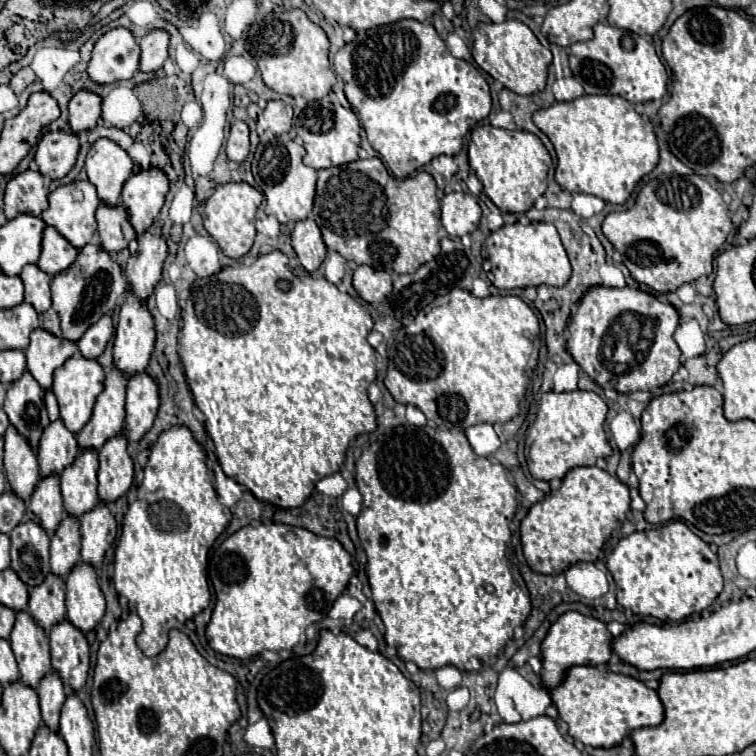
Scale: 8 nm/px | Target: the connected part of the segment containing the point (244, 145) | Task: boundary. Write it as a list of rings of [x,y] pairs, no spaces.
[[[232,122],[230,136],[226,142],[226,154],[234,162],[244,162],[250,150],[250,138],[248,138],[248,126],[244,122]]]

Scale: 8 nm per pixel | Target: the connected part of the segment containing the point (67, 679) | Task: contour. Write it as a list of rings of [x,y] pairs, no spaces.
[[[62,620],[50,630],[50,658],[68,694],[78,694],[86,684],[90,652],[86,636],[68,620]]]

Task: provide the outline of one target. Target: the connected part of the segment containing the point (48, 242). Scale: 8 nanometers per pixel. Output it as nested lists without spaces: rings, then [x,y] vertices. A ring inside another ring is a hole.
[[[46,226],[38,268],[42,268],[42,272],[50,276],[56,276],[58,272],[64,272],[66,268],[70,268],[76,256],[78,256],[78,250],[72,248],[68,240],[64,240],[54,228]]]

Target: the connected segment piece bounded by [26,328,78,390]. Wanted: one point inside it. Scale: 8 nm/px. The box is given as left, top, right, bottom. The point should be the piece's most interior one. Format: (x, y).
(46, 352)

